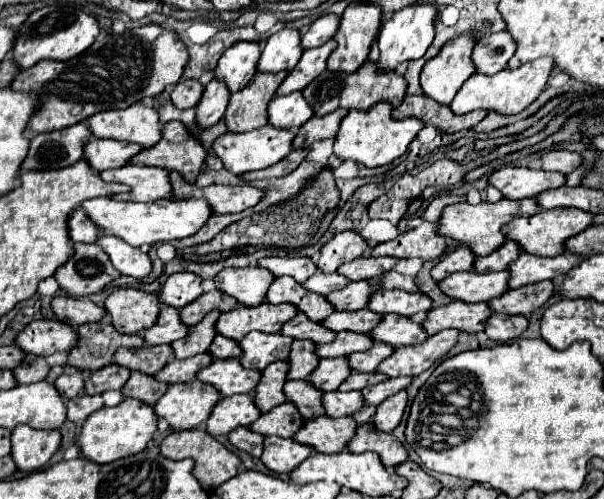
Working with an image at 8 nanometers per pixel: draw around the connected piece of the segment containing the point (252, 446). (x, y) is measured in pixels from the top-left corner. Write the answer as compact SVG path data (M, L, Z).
M238 427L228 435L230 443L254 457L260 457L264 451L264 435L250 431L250 427Z

